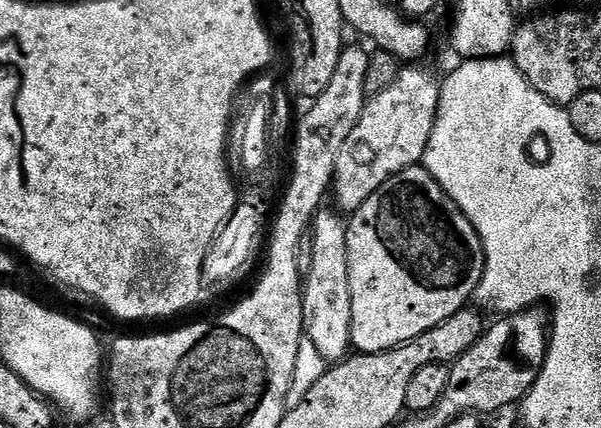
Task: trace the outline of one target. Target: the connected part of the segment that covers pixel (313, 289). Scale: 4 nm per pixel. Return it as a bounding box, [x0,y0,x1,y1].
[302,207,350,362]

